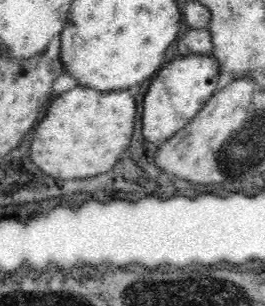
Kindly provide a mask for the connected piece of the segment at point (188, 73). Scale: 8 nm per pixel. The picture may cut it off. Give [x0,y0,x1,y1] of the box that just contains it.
[142,55,218,142]

